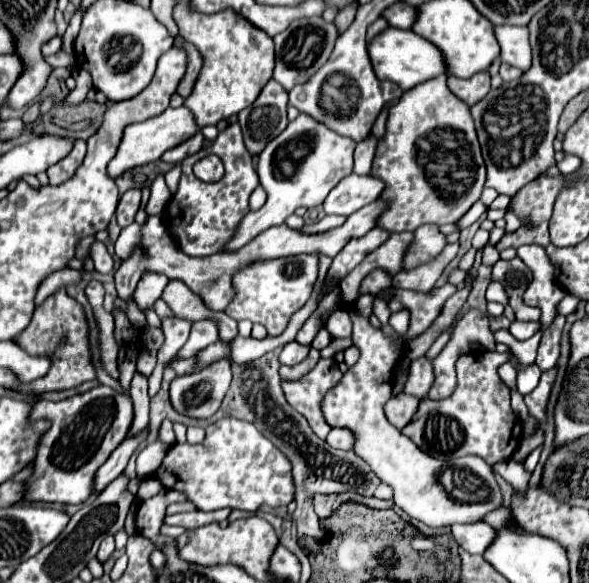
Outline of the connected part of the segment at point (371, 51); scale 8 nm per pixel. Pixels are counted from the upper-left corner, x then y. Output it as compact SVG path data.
M386 27L386 31L380 31L380 35L376 35L368 43L368 55L370 55L376 77L394 81L402 91L408 91L408 89L416 87L418 83L432 79L434 75L446 73L444 59L438 53L438 47L434 47L432 43L428 43L424 37L416 35L410 29L406 31L406 29Z

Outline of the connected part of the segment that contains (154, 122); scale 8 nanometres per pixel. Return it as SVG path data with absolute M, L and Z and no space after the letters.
M182 105L178 109L168 107L164 113L160 113L156 117L150 117L150 119L146 119L142 123L132 123L132 127L126 127L126 131L124 131L124 139L120 141L118 153L108 165L108 173L116 179L118 175L122 175L128 169L134 169L134 167L140 167L140 165L152 163L152 161L158 161L164 151L176 147L178 143L184 143L186 139L190 139L198 131L200 129L196 125L194 113L186 105Z

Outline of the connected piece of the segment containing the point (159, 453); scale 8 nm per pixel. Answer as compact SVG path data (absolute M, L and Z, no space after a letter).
M162 441L148 443L148 445L138 453L138 459L136 459L138 479L144 479L144 477L152 475L152 473L160 467L160 463L162 463L166 451L168 451L168 445L162 443Z

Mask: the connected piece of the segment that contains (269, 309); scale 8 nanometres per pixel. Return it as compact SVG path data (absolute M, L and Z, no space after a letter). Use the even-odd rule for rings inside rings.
M292 255L288 259L268 259L268 261L256 261L248 267L242 267L232 283L236 295L232 297L232 303L226 307L226 313L236 319L248 319L252 323L262 323L270 337L280 335L292 313L298 311L310 297L312 287L318 277L318 257L316 255Z

